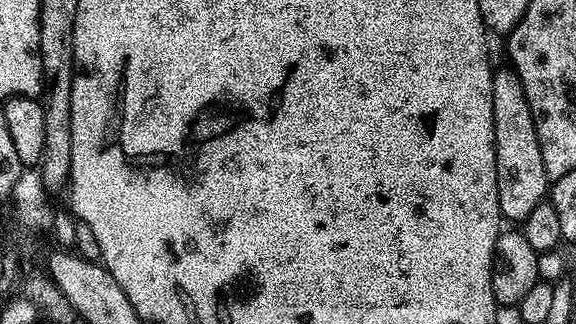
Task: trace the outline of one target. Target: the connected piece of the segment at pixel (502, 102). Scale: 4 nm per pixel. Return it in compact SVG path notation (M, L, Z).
M512 69L498 70L493 76L493 120L499 209L506 220L524 221L527 213L535 209L535 205L546 202L551 191L551 180L547 177L547 169L543 169L543 153L539 149L539 137L535 133L535 121L531 117L531 105L527 105L527 93L523 93L523 85Z

